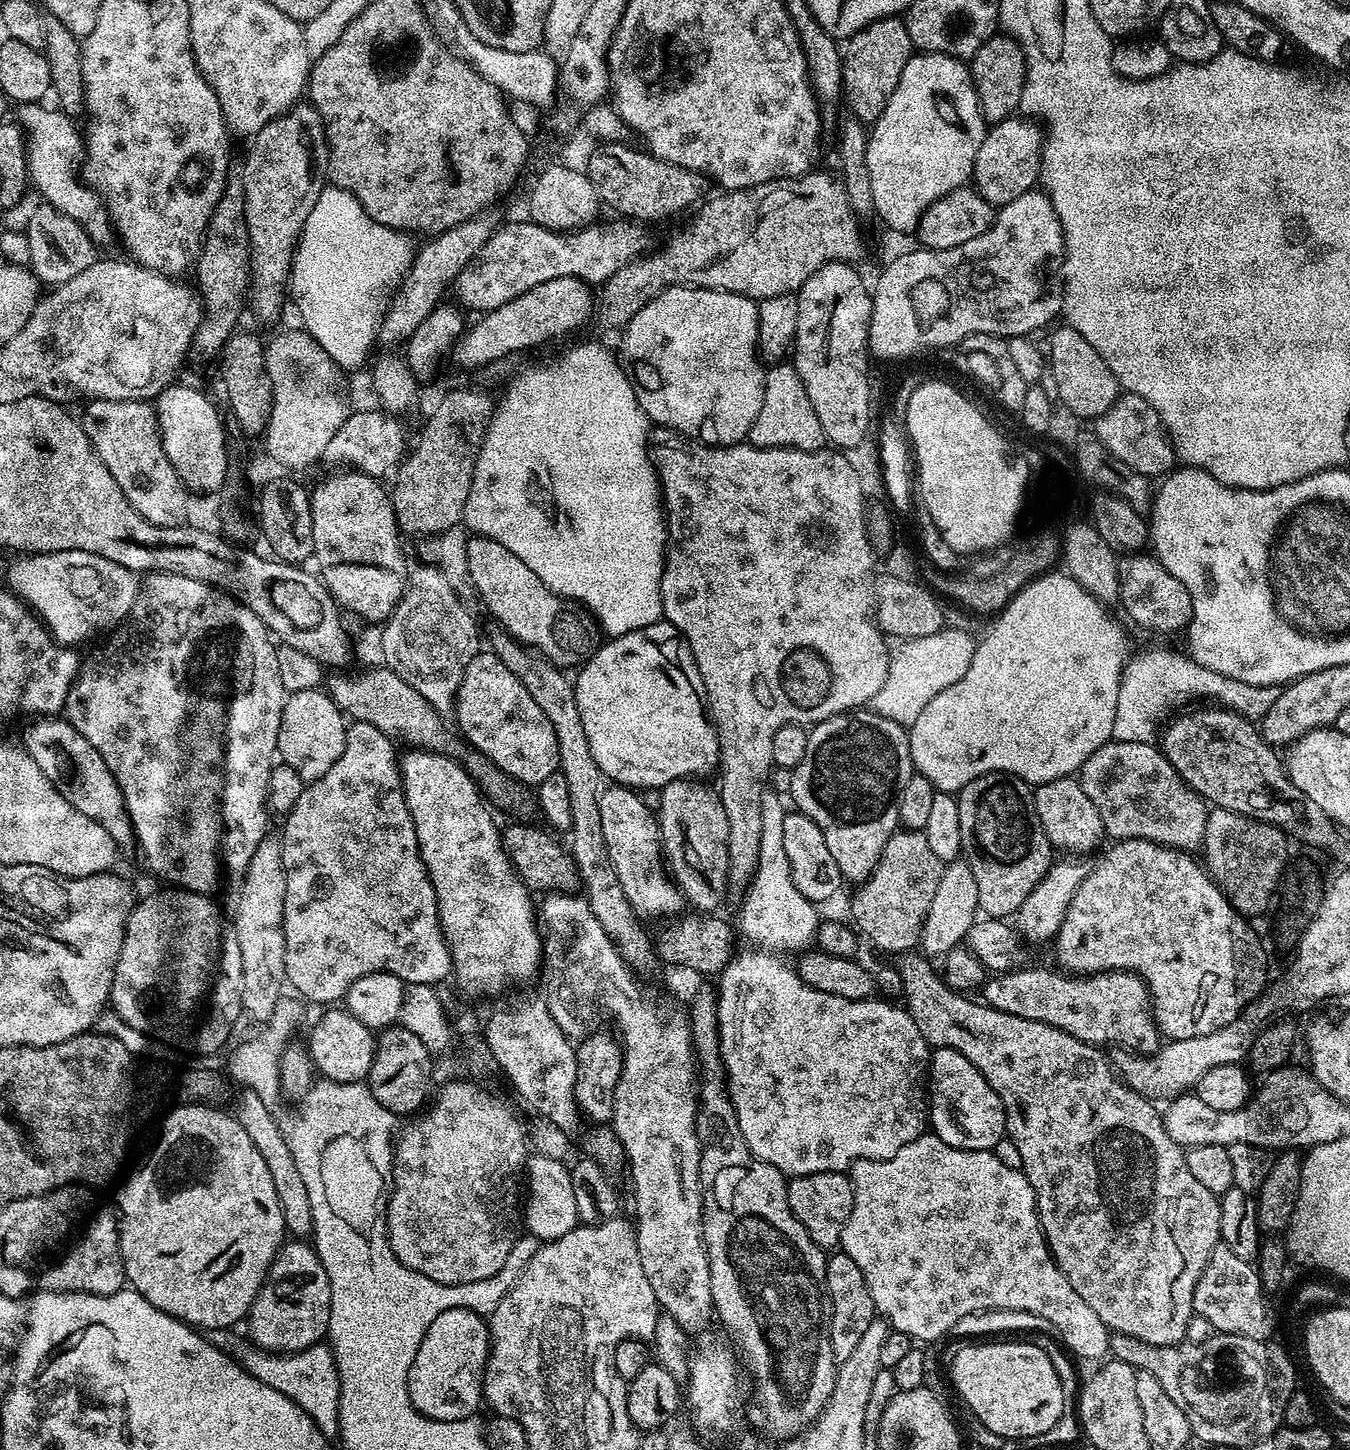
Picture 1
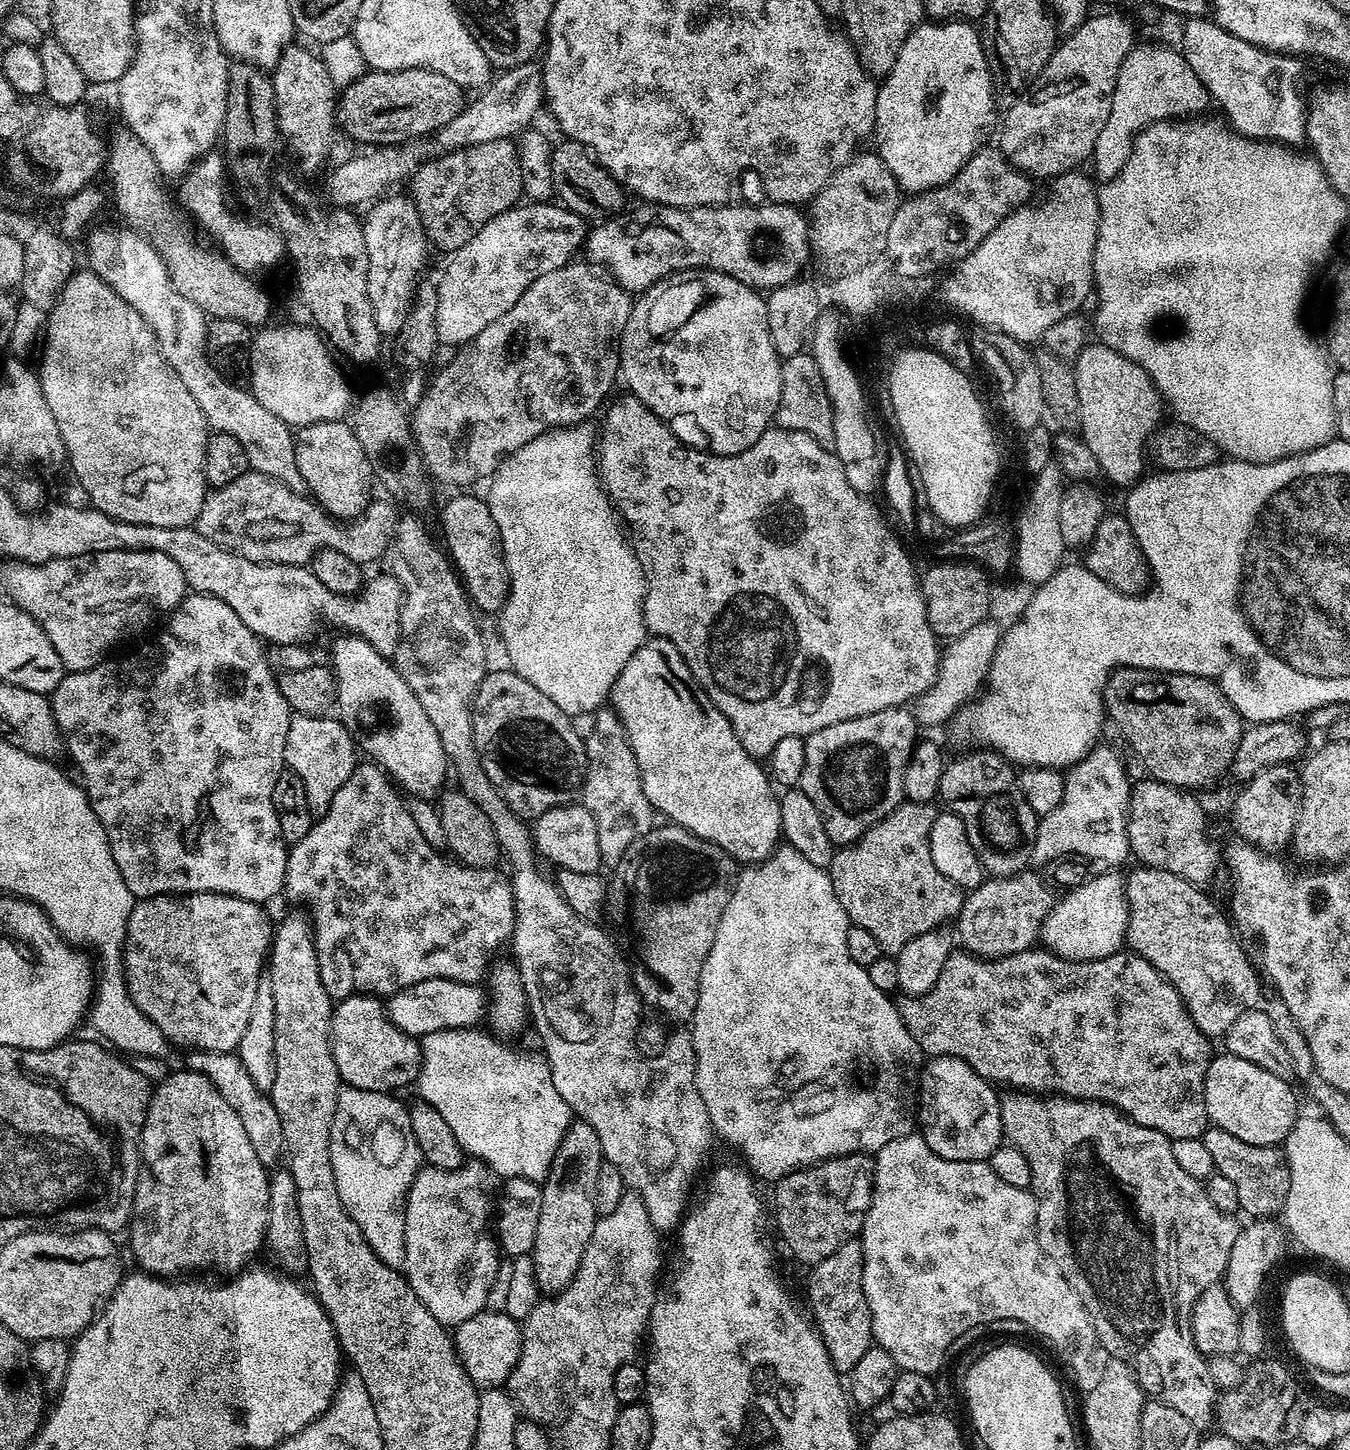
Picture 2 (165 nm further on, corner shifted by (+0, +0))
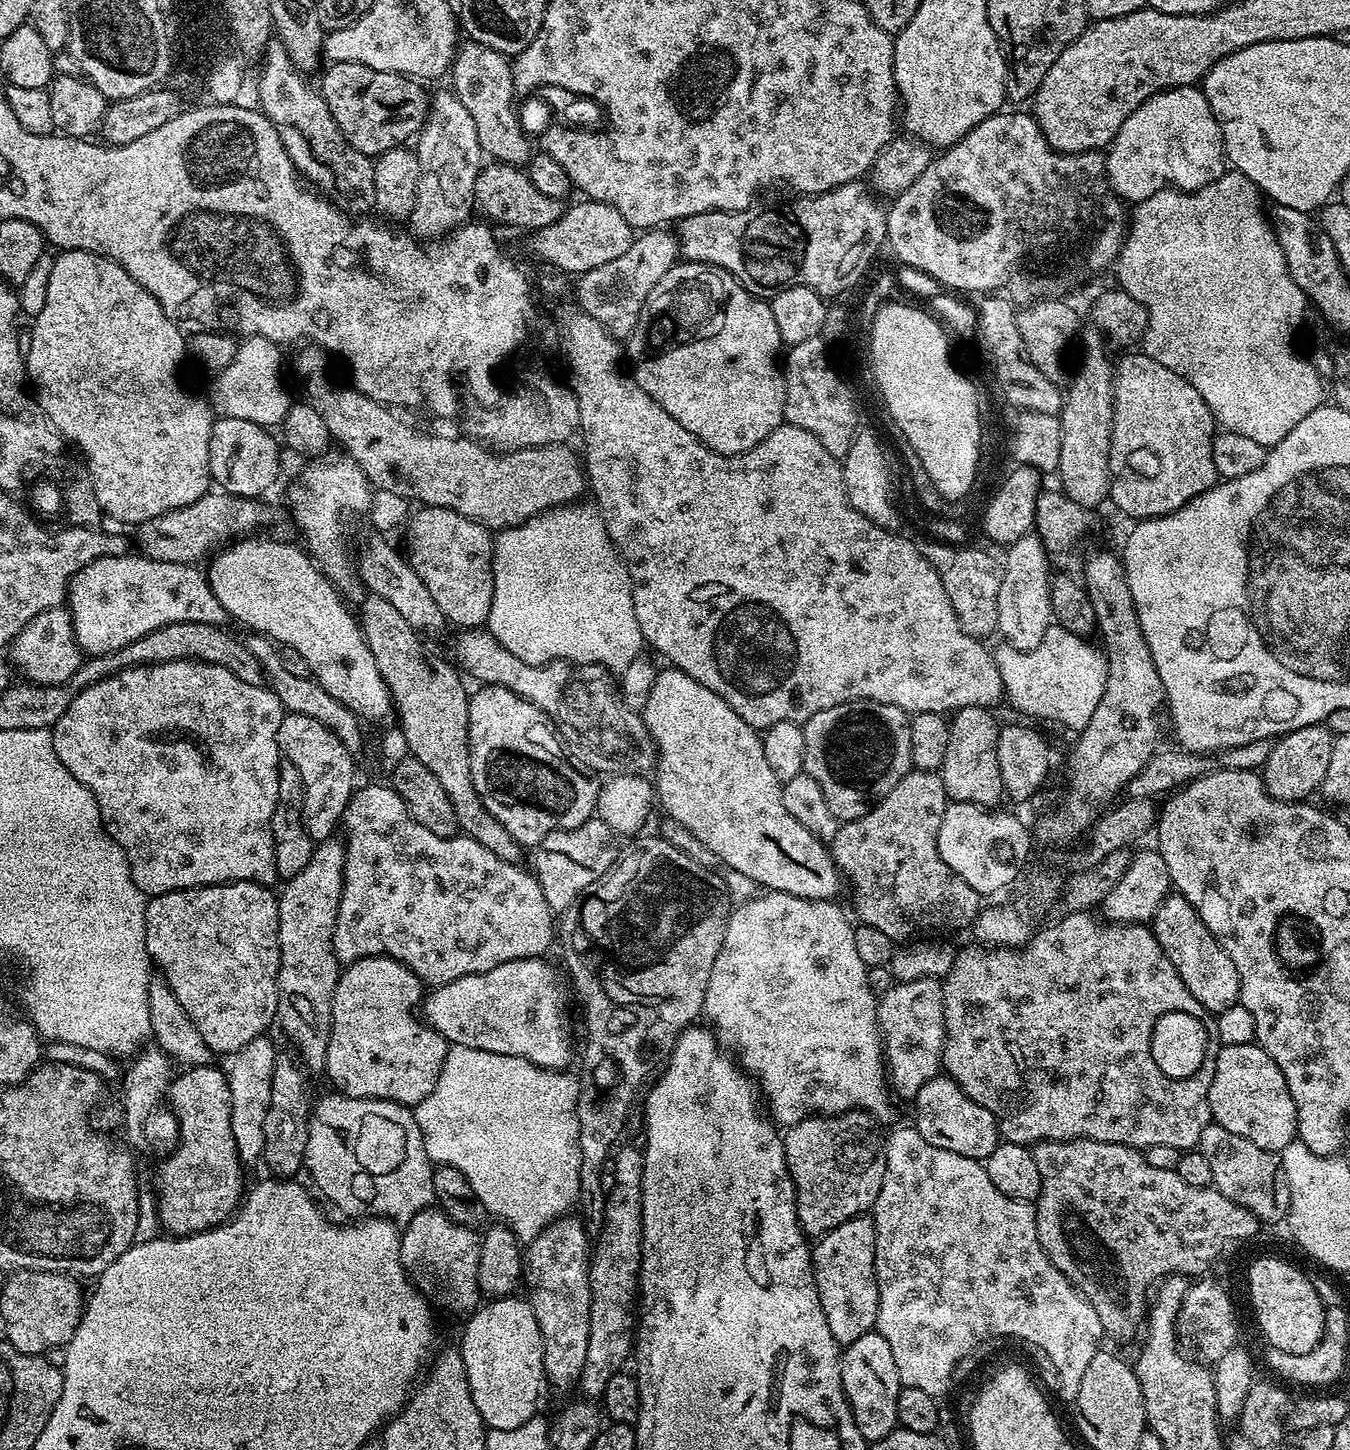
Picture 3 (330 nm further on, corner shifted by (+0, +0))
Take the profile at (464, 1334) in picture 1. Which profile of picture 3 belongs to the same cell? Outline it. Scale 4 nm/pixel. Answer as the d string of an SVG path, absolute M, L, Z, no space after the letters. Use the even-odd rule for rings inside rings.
M513 1294L503 1298L492 1298L488 1305L477 1307L467 1317L464 1333L460 1336L458 1351L466 1366L466 1378L470 1382L470 1394L474 1398L474 1406L478 1406L478 1414L482 1414L485 1425L489 1429L514 1430L514 1426L522 1426L532 1416L537 1415L536 1403L540 1400L540 1387L545 1387L544 1375L544 1343L538 1330L538 1318L534 1318L534 1310L527 1299Z

